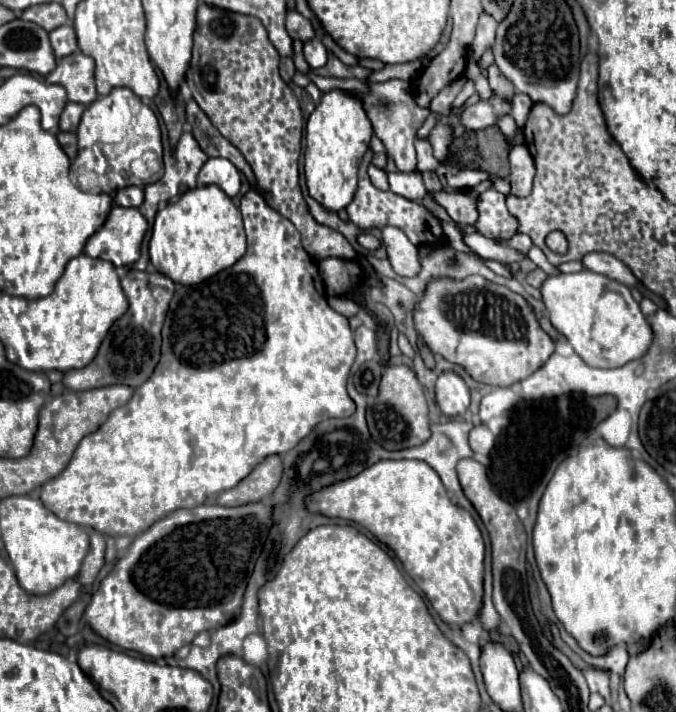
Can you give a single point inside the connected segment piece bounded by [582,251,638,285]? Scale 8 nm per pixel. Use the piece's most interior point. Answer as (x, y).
(604, 263)

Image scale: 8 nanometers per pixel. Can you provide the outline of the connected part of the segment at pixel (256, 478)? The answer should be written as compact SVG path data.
M270 455L254 471L242 479L236 487L222 491L218 495L218 503L226 507L238 507L254 501L262 501L272 495L274 487L278 487L278 479L282 479L282 457Z

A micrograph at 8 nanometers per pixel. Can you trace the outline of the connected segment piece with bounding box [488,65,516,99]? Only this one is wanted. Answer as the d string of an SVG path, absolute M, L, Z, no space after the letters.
M490 65L490 67L488 67L488 81L490 81L492 91L494 91L496 95L500 95L500 97L512 99L512 95L516 93L514 85L512 85L512 83L498 71L496 65Z

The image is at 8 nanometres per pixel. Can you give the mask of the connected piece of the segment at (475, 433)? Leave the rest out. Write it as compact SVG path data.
M482 423L474 425L472 431L470 431L470 447L472 447L474 453L488 455L492 451L492 447L494 447L492 431L486 425L482 425Z

